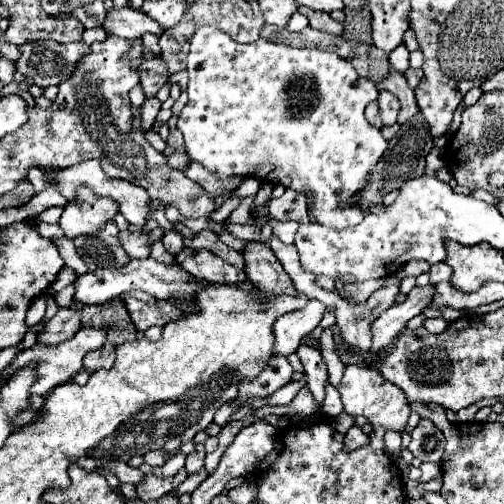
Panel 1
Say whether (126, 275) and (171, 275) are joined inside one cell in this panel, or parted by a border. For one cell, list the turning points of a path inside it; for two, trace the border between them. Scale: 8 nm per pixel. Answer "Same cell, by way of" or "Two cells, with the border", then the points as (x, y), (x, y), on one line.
Same cell, by way of (133, 275), (142, 268)

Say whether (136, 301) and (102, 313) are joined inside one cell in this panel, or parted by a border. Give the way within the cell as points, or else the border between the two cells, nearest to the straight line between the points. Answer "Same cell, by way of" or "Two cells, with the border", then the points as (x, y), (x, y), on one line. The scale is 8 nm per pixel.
Two cells, with the border (120, 297), (138, 332)

